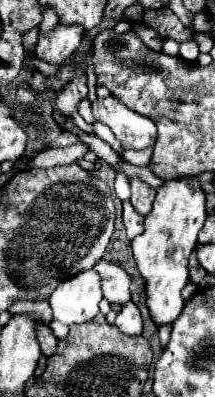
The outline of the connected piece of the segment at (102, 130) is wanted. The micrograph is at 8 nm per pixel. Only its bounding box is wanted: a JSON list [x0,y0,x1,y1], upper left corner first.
[93,123,123,155]

